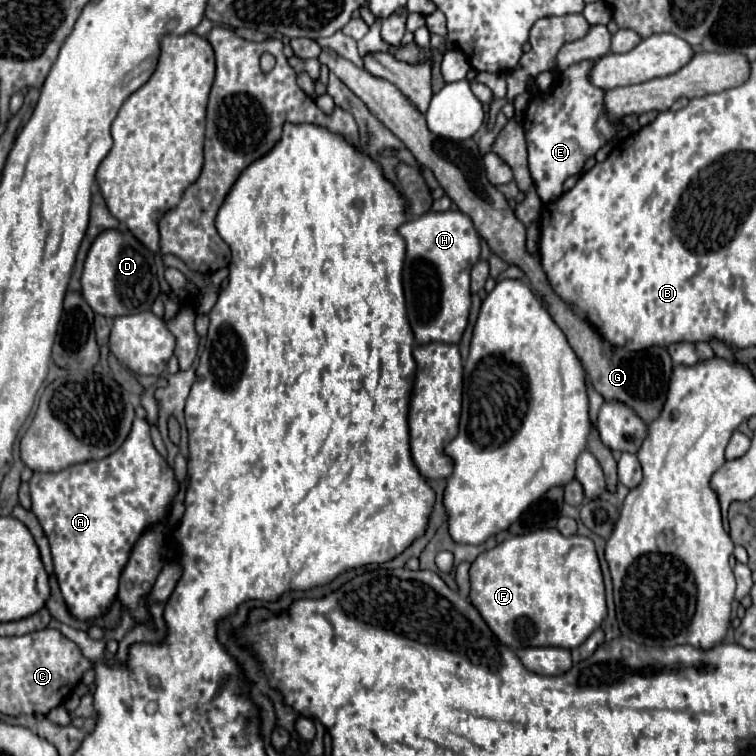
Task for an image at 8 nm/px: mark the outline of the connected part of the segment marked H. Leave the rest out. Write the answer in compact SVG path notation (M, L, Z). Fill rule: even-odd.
M459 210L427 212L399 226L399 234L407 244L403 266L403 290L407 300L407 316L417 344L449 342L459 344L467 326L471 306L469 272L479 260L479 234L469 216Z

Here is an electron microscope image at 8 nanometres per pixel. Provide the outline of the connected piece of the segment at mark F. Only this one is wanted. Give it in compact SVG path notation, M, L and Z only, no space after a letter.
M557 528L513 536L479 554L471 564L469 598L487 626L493 630L493 634L505 646L511 646L515 650L527 646L559 646L573 650L581 646L607 616L605 586L593 540L579 534L563 536Z

